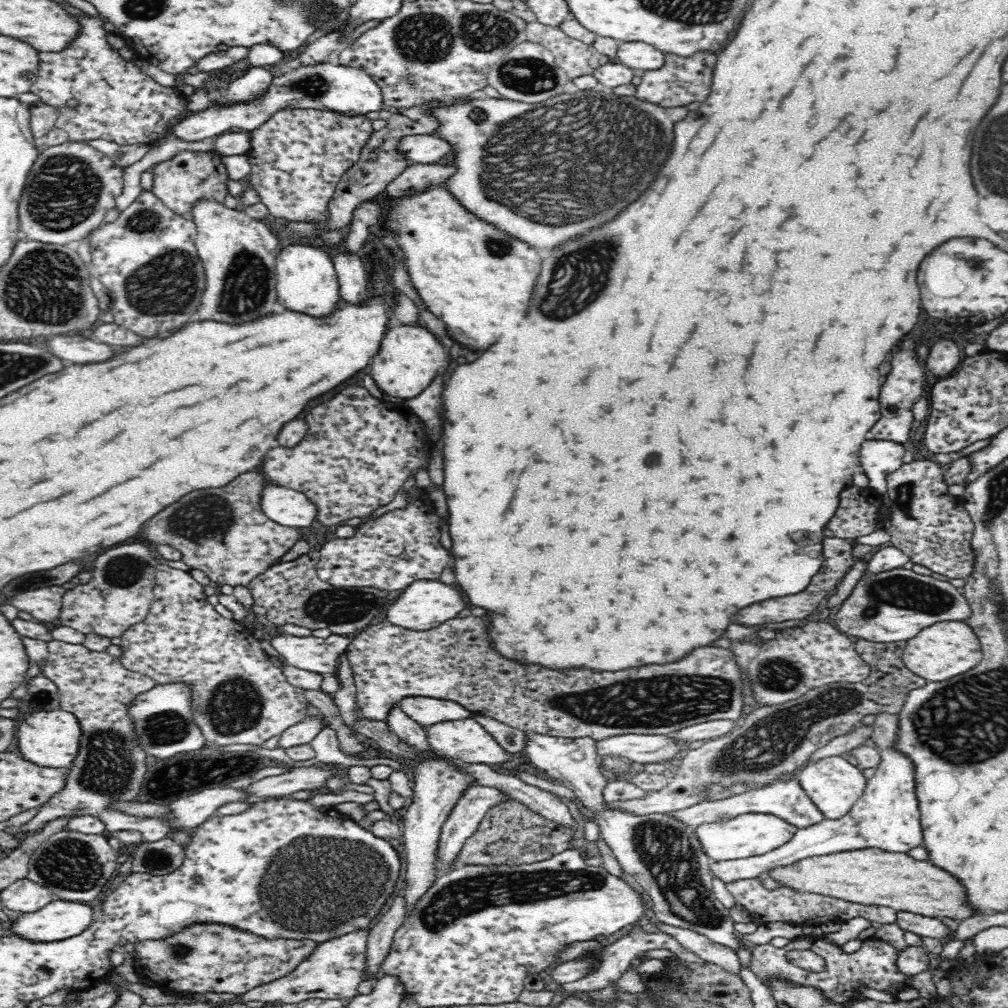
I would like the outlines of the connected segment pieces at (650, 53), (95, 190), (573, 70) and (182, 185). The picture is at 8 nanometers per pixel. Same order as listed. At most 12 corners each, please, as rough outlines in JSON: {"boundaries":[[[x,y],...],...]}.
{"boundaries":[[[640,41],[621,42],[615,57],[637,73],[658,70],[661,50]],[[88,142],[42,147],[19,202],[26,240],[98,229],[123,167]],[[526,22],[527,40],[553,52],[568,78],[608,64],[592,44],[559,27]],[[180,151],[151,169],[154,195],[192,220],[223,204],[230,180],[216,152]]]}

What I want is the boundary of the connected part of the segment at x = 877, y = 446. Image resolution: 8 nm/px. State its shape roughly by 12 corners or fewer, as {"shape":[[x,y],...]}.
{"shape":[[866,440],[861,469],[869,486],[887,492],[886,476],[903,465],[905,445]]}

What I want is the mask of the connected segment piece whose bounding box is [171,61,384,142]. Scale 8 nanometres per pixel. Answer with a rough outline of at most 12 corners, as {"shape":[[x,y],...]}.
{"shape":[[350,65],[299,66],[266,94],[209,104],[171,127],[184,142],[252,132],[285,108],[362,116],[382,89]]}

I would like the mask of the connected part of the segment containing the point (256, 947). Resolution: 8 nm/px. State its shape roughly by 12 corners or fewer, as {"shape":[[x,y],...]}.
{"shape":[[196,923],[137,942],[140,982],[243,994],[286,976],[314,940]]}

